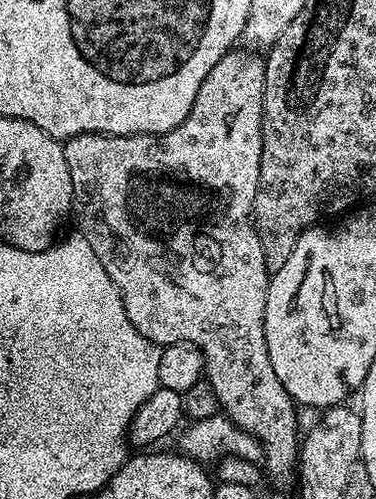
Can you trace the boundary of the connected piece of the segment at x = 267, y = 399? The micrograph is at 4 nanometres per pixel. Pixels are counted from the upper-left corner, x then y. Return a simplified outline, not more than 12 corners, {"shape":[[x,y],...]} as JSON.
{"shape":[[265,59],[165,134],[63,143],[130,324],[297,477],[252,225]]}

